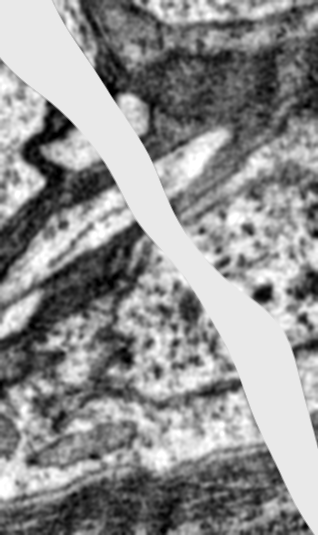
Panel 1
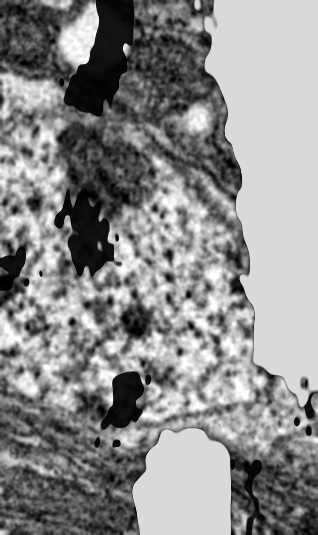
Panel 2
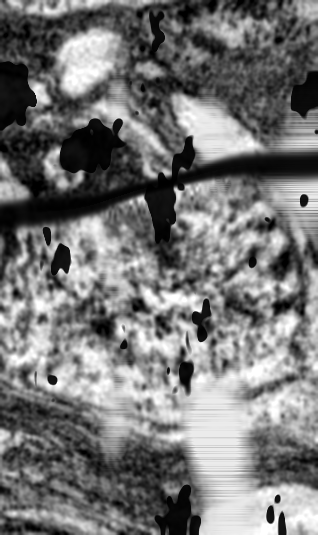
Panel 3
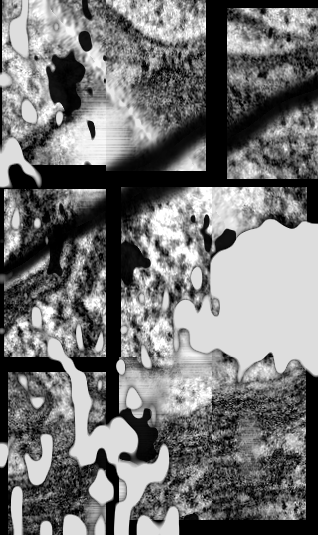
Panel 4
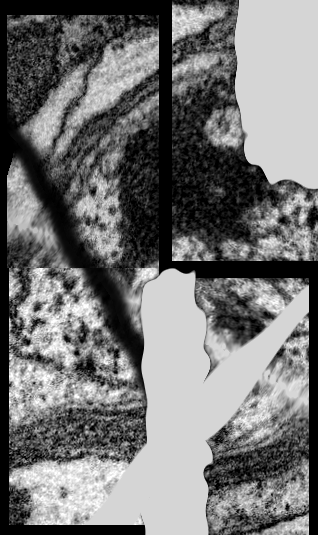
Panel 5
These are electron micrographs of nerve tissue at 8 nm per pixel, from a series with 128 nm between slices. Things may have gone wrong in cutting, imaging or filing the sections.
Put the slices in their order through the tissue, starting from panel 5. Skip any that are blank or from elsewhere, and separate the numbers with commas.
5, 3, 2, 4, 1

